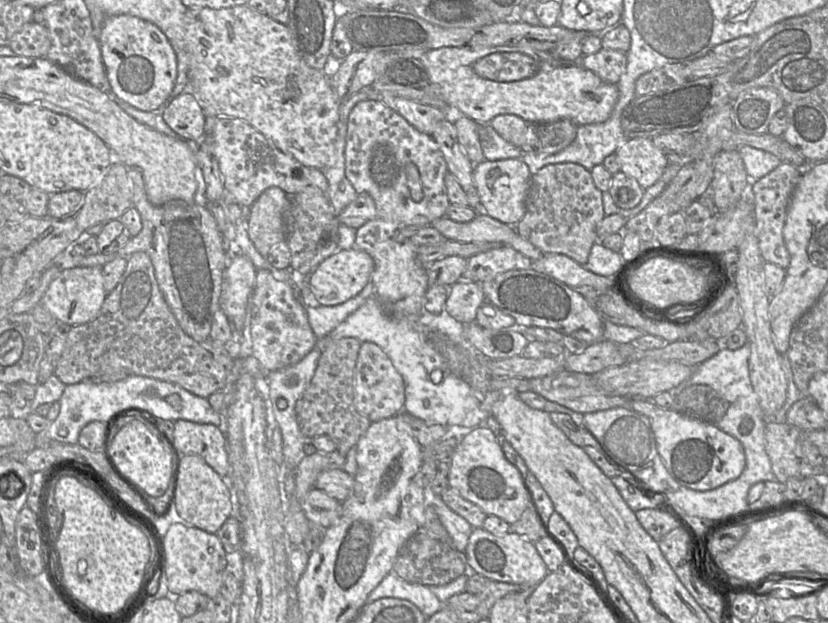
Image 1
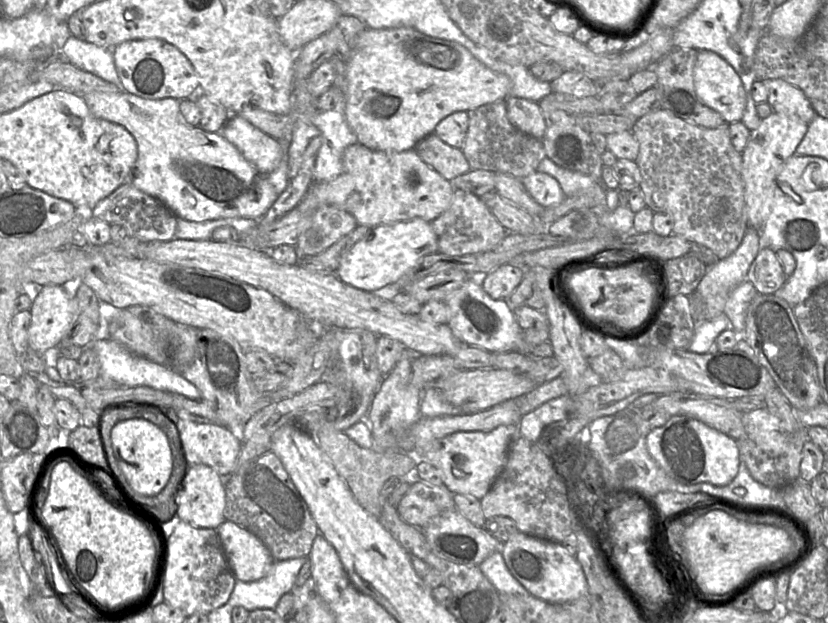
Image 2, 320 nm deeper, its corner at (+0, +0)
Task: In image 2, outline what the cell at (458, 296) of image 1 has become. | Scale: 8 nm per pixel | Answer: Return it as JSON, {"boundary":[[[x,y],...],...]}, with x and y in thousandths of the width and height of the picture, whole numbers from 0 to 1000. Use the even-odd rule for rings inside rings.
{"boundary":[[[611,422],[582,443],[581,459],[594,480],[612,480],[633,446],[633,440],[632,430]]]}

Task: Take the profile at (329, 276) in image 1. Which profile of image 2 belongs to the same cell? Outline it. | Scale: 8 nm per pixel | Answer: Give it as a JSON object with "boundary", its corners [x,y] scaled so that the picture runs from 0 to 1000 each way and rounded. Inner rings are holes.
{"boundary":[[[498,352],[457,361],[448,366],[412,414],[405,440],[419,457],[442,469],[450,469],[479,453],[486,443],[501,430],[513,411],[528,404],[528,380],[522,368],[521,356]]]}

